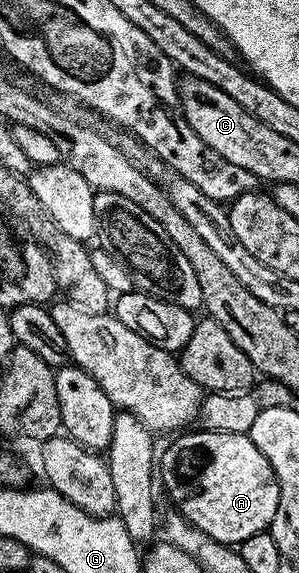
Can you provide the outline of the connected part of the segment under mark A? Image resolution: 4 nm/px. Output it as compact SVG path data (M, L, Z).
M205 430L187 431L178 434L166 448L166 453L160 456L160 484L166 487L173 507L179 516L196 526L208 538L217 544L237 546L243 544L252 534L267 531L276 518L276 506L280 498L278 483L274 477L272 466L268 466L268 458L256 450L249 435L241 432L208 432Z

